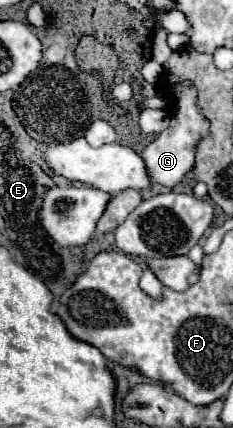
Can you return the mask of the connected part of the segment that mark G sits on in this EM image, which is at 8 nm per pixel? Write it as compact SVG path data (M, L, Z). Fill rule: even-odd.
M189 82L175 86L177 90L177 104L175 104L175 112L171 116L171 124L167 130L163 130L159 134L159 138L155 142L151 142L139 156L145 162L147 168L147 176L153 184L161 184L161 186L175 186L183 180L183 176L193 168L193 146L197 146L197 138L201 138L201 134L207 134L209 130L209 122L205 122L205 118L201 118L201 110L197 110L195 102L197 102L197 90L193 90L193 86L189 86Z

